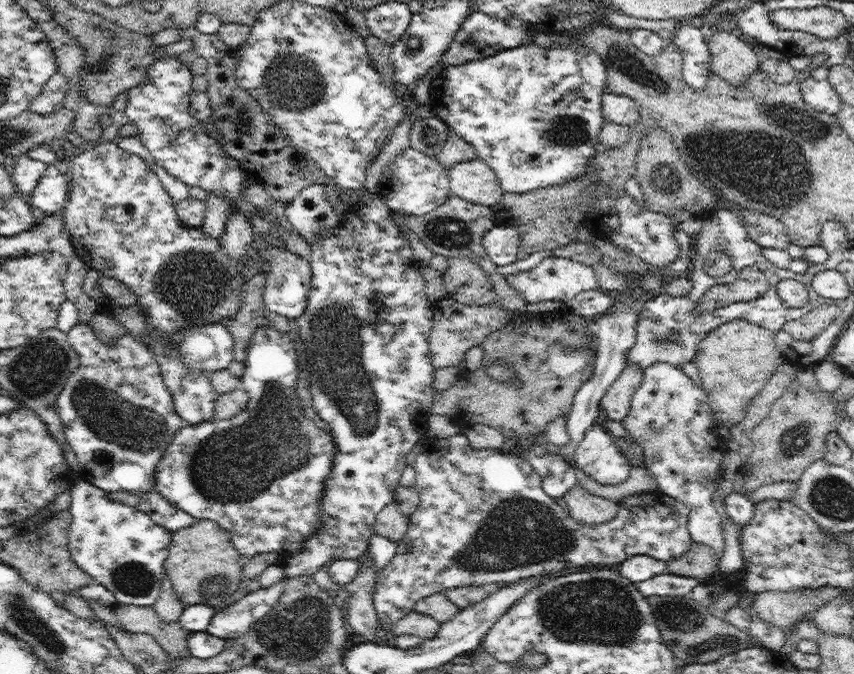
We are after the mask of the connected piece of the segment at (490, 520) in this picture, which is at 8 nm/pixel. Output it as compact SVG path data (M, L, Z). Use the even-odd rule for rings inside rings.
M460 432L456 436L450 438L430 440L424 444L424 450L418 454L416 461L413 464L415 468L415 491L420 495L419 507L409 515L408 532L397 542L397 553L394 554L390 563L388 563L380 572L377 572L375 581L375 592L373 594L373 605L377 610L377 617L381 624L387 626L391 631L393 626L402 620L409 612L414 611L414 605L426 596L434 593L445 593L448 589L454 589L466 586L480 586L490 584L506 585L520 583L528 580L533 576L564 576L570 572L562 572L566 570L568 565L570 568L582 568L582 570L592 570L592 568L612 568L617 567L624 562L628 557L636 555L653 556L655 559L667 563L669 560L677 559L682 556L693 543L687 524L689 521L689 510L684 503L678 503L675 498L664 494L657 490L653 492L642 492L636 495L624 497L619 505L619 511L612 520L606 521L604 524L594 526L592 524L578 524L574 520L564 505L559 500L550 498L543 489L541 476L530 466L526 457L512 456L512 454L504 454L500 449L488 448L472 448L468 438Z

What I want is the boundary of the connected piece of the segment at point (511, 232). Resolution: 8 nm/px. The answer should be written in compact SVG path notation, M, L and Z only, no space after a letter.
M494 225L483 234L481 239L486 254L489 254L491 261L497 266L506 266L506 264L516 262L519 246L522 244L518 228Z

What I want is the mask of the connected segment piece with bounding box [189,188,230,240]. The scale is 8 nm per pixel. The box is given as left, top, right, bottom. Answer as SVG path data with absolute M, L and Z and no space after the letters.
M192 188L189 196L201 200L206 205L201 224L205 235L221 240L230 214L227 198L216 196L214 192L206 192L201 188Z

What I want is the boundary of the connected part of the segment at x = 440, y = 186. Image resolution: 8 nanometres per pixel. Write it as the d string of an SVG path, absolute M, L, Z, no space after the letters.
M412 148L396 156L383 170L378 194L388 203L394 213L420 216L436 210L449 199L451 193L449 173L435 156L428 156Z

